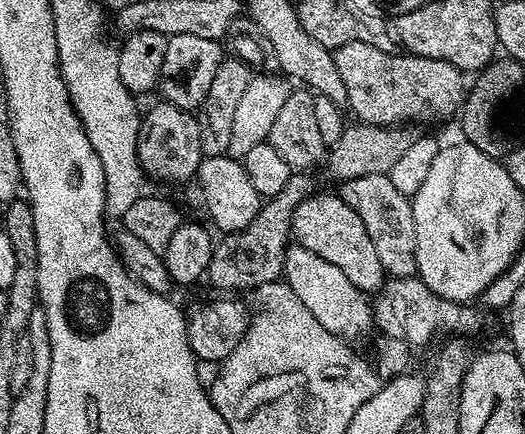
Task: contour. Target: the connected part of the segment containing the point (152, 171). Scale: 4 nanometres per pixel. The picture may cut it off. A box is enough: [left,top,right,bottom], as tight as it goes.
[137,100,203,182]

